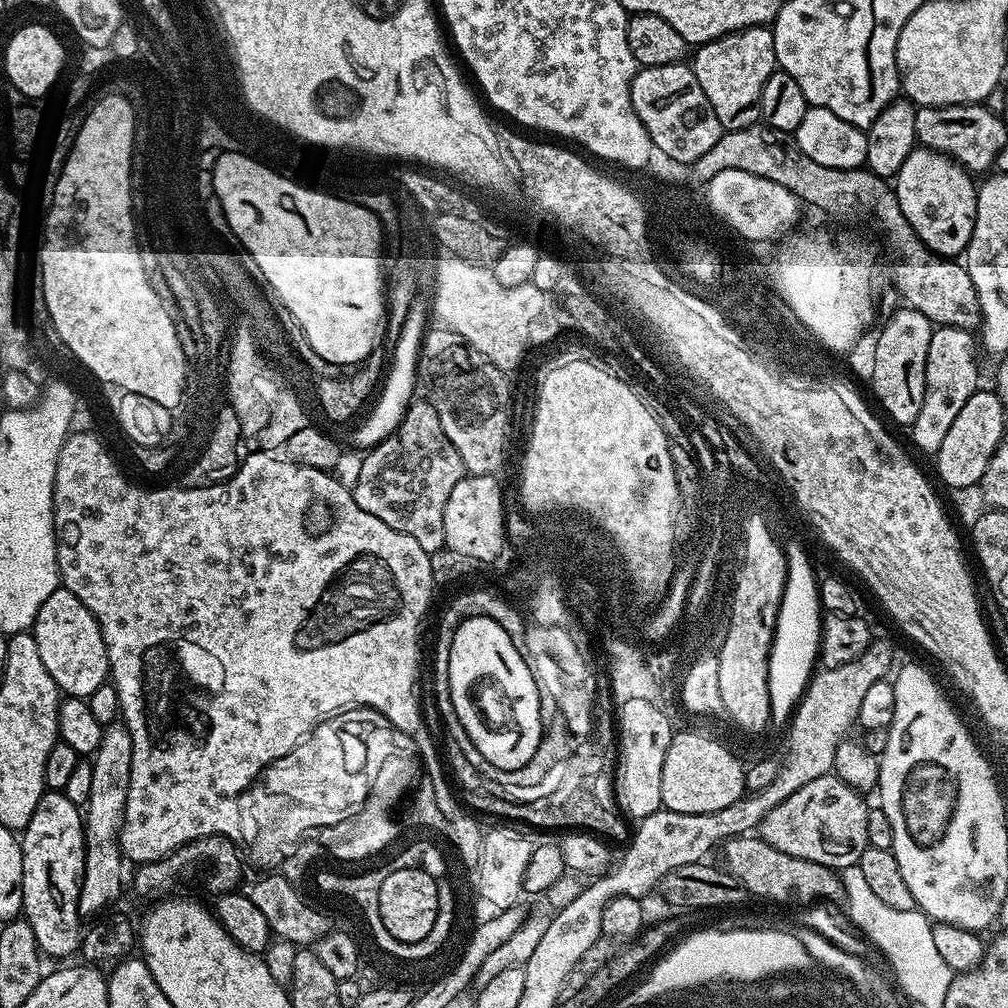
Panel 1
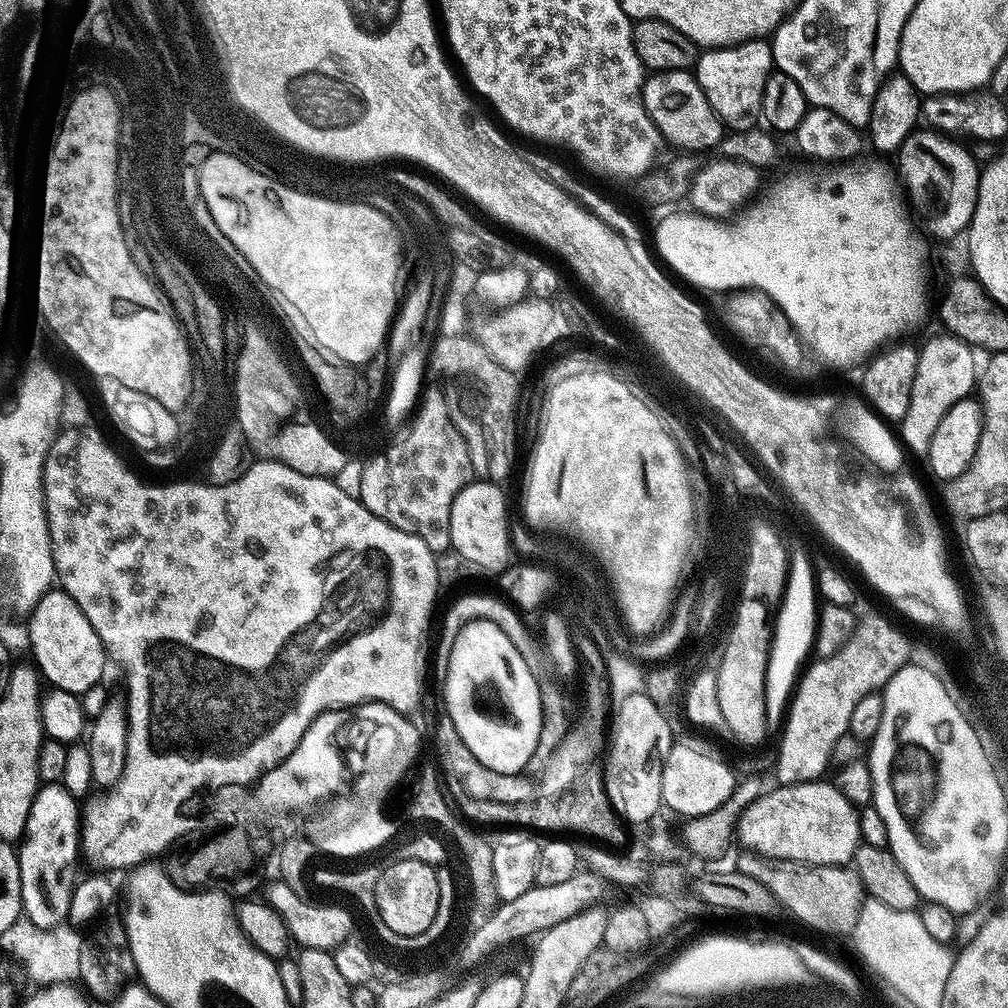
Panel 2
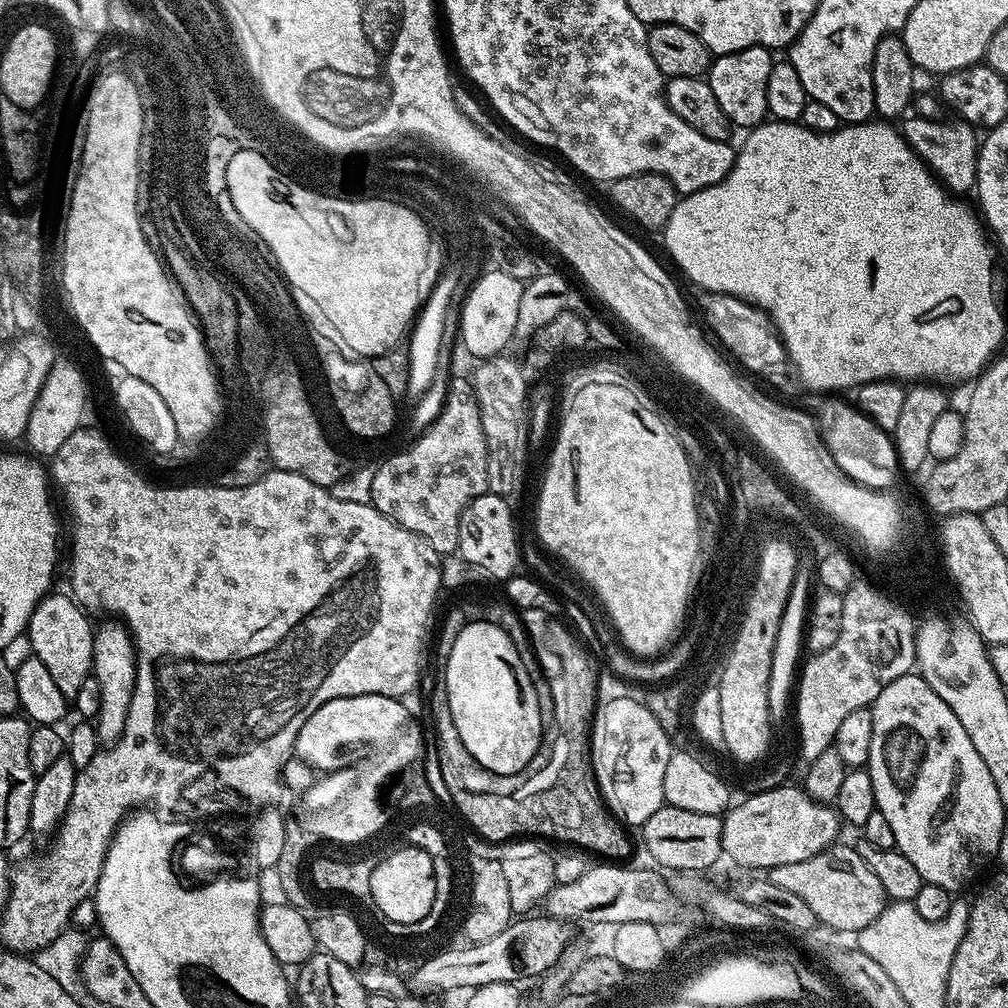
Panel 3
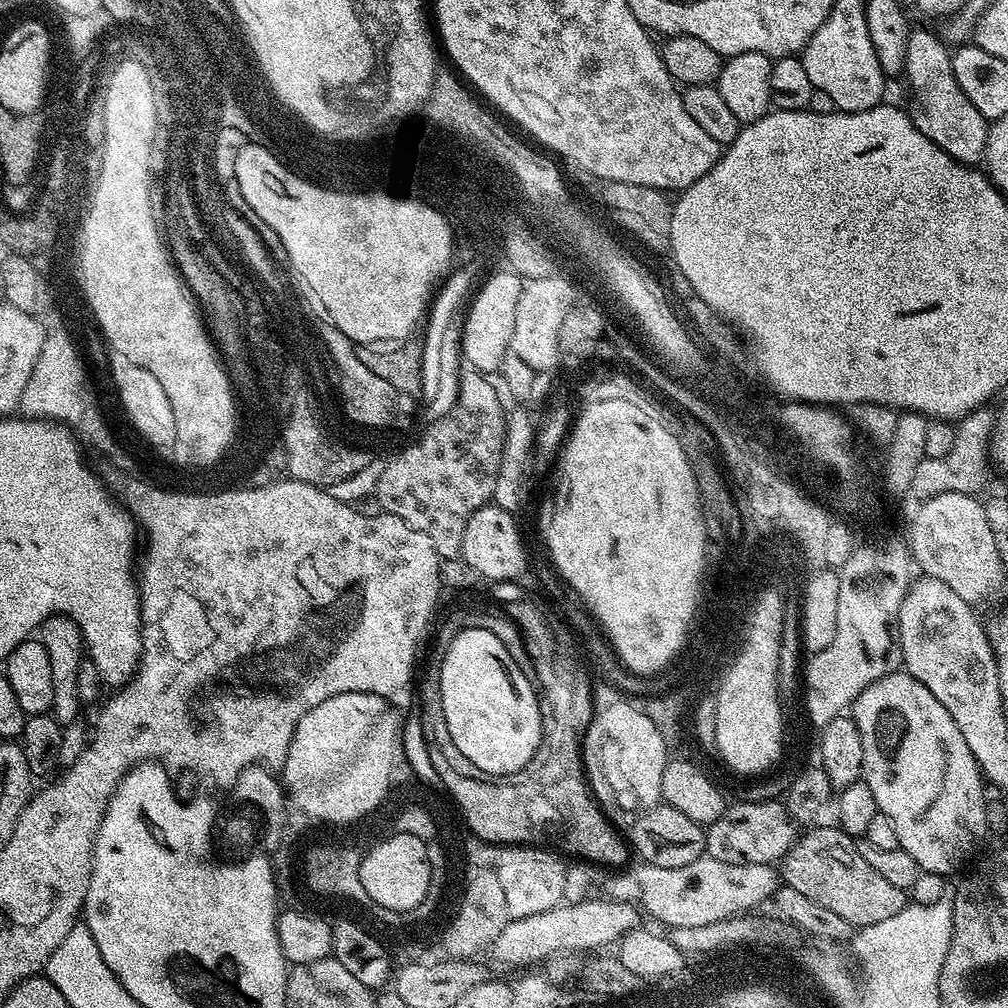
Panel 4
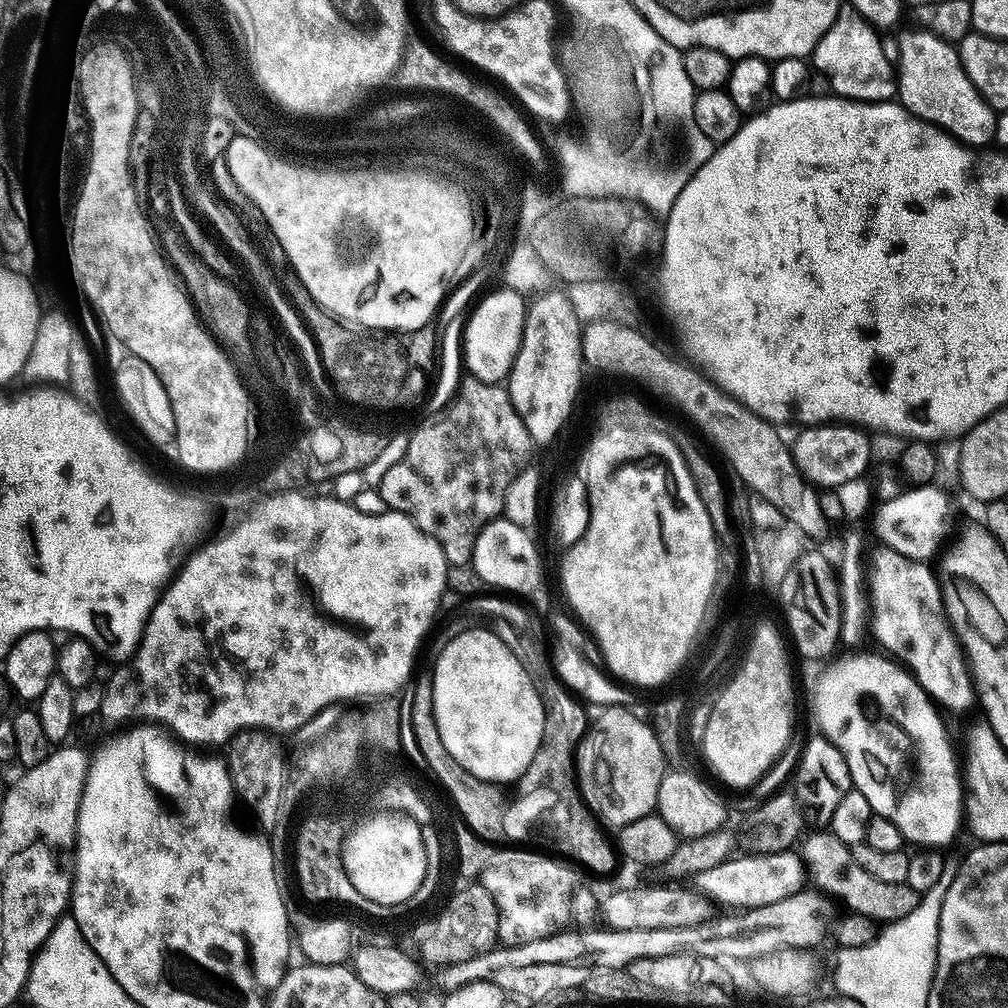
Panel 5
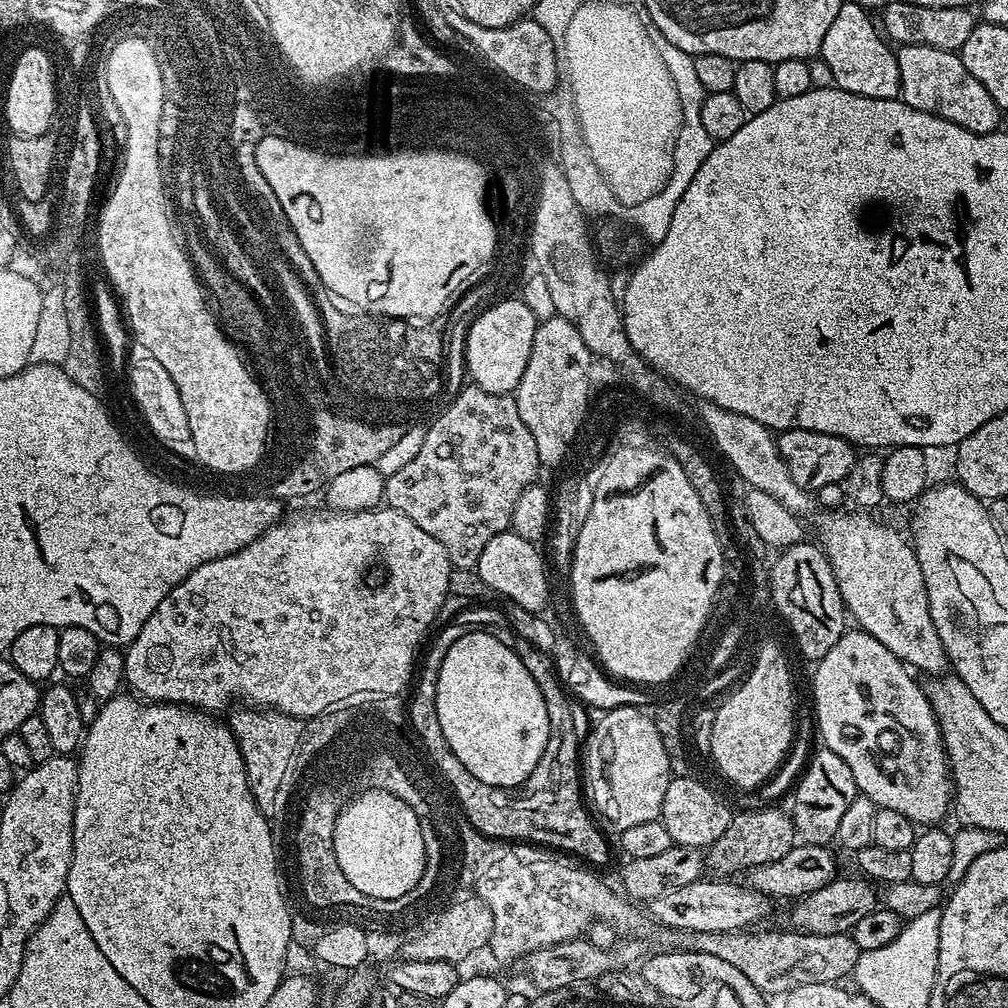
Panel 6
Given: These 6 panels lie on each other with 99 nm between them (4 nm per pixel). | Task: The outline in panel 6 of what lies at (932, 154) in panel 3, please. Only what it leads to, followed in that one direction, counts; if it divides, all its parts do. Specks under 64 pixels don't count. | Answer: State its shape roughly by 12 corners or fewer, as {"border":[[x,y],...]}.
{"border":[[901,44],[899,99],[979,136],[1002,109],[959,52]]}

